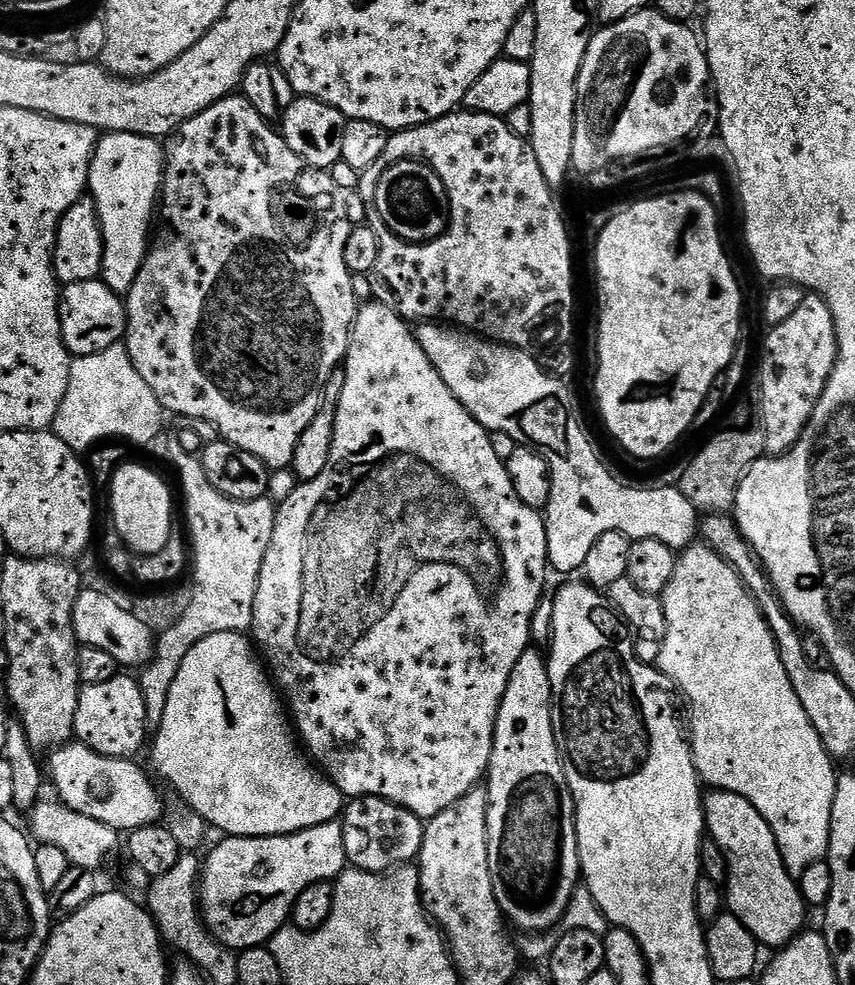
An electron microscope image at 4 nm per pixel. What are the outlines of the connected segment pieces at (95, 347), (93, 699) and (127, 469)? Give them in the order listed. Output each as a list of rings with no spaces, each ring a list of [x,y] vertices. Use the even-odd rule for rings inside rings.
[[[97,278],[90,282],[74,282],[63,285],[60,294],[60,325],[69,353],[73,357],[89,356],[125,339],[128,310],[121,293],[110,290],[103,280]]]
[[[117,674],[110,682],[86,684],[81,687],[78,710],[74,714],[72,731],[79,743],[90,746],[103,756],[113,756],[119,760],[135,757],[136,751],[150,736],[146,722],[146,702],[142,698],[139,679],[132,680],[128,674]]]
[[[121,463],[113,471],[111,523],[122,534],[133,553],[145,556],[154,554],[166,546],[166,538],[174,530],[172,524],[172,492],[164,485],[164,480],[156,472],[143,468],[140,464]]]

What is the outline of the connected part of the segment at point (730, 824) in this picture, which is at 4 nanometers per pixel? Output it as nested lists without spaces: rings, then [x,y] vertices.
[[[712,790],[709,793],[704,796],[704,826],[728,863],[727,911],[738,918],[750,934],[754,934],[757,944],[765,949],[779,950],[800,935],[805,927],[806,905],[797,877],[792,876],[782,862],[774,830],[770,830],[766,818],[762,818],[746,798],[734,790]]]

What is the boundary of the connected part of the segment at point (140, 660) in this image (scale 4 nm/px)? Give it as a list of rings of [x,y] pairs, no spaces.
[[[85,587],[80,596],[74,602],[74,614],[72,615],[72,629],[76,631],[77,641],[81,645],[89,644],[98,650],[109,652],[125,669],[143,666],[152,659],[153,652],[156,651],[156,640],[151,628],[146,626],[146,622],[138,622],[134,614],[122,610],[114,602],[114,598],[107,591],[95,592],[94,589]]]

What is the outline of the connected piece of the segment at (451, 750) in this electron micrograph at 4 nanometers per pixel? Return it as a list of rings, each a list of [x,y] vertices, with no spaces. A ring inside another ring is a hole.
[[[364,302],[359,305],[356,321],[352,327],[352,337],[348,340],[348,355],[345,356],[342,367],[344,369],[344,385],[336,407],[334,442],[330,446],[330,462],[326,462],[326,470],[322,470],[322,474],[318,474],[316,480],[305,480],[297,483],[295,485],[297,488],[284,501],[279,501],[276,509],[276,521],[274,522],[274,534],[270,538],[270,546],[266,550],[266,558],[262,562],[262,570],[256,583],[254,618],[250,632],[275,687],[282,693],[282,700],[290,713],[291,723],[294,725],[307,755],[315,761],[320,771],[338,786],[338,790],[348,798],[377,796],[410,810],[418,817],[431,818],[442,814],[442,810],[446,810],[446,806],[454,806],[454,802],[458,802],[458,798],[465,796],[471,788],[477,787],[485,779],[488,763],[492,757],[494,730],[496,729],[496,719],[502,702],[502,694],[506,694],[506,682],[510,682],[510,674],[514,670],[514,666],[518,666],[518,658],[522,658],[524,651],[530,647],[531,640],[528,639],[532,636],[532,619],[535,618],[536,607],[539,606],[540,599],[544,596],[544,583],[547,582],[548,576],[550,577],[546,526],[544,525],[543,515],[537,509],[526,506],[522,502],[522,498],[518,498],[518,494],[514,490],[514,482],[510,482],[507,463],[500,460],[498,454],[494,454],[494,446],[490,446],[488,429],[483,428],[464,409],[462,402],[458,402],[458,398],[450,390],[450,386],[446,386],[446,382],[442,382],[442,378],[438,374],[438,370],[434,370],[430,358],[426,358],[426,350],[422,350],[422,346],[417,342],[415,331],[410,327],[409,321],[405,320],[395,307],[384,302]]]

